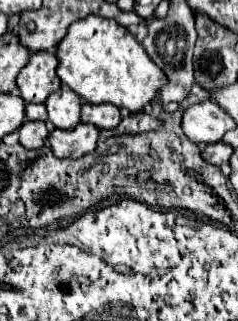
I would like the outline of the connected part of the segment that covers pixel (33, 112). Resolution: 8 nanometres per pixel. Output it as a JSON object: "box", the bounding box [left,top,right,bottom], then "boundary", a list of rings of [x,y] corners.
{"box":[25,104,47,122],"boundary":[[[27,104],[25,116],[27,116],[29,120],[43,120],[43,122],[47,122],[47,110],[45,110],[45,104]]]}

